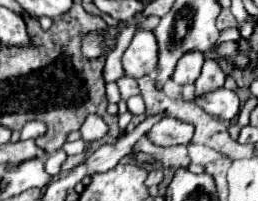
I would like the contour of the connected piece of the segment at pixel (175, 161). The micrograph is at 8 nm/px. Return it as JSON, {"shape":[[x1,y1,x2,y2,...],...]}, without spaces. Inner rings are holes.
{"shape":[[147,137,139,139,139,143,135,143,133,151,143,151,153,155,155,159,159,159,163,163,163,167,189,167,189,155,187,155,187,147,185,145,175,145,175,147,157,147,153,145]]}

